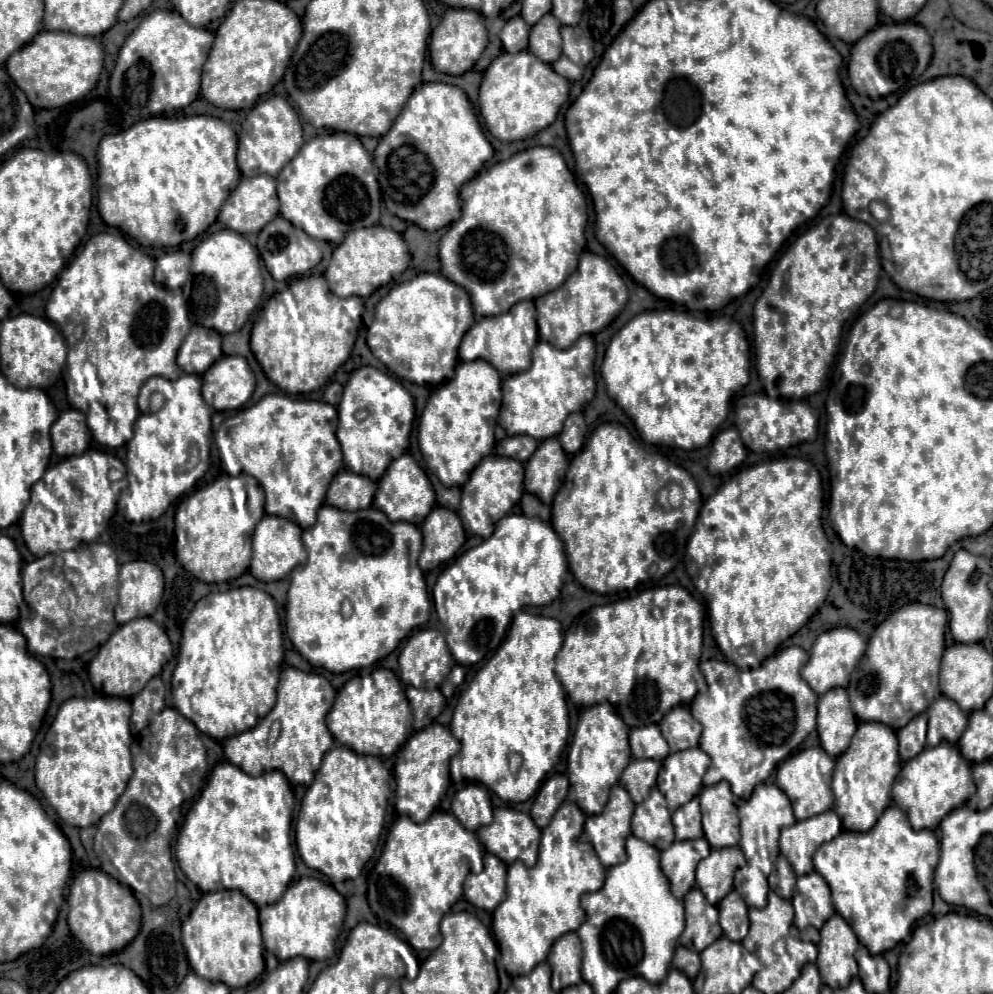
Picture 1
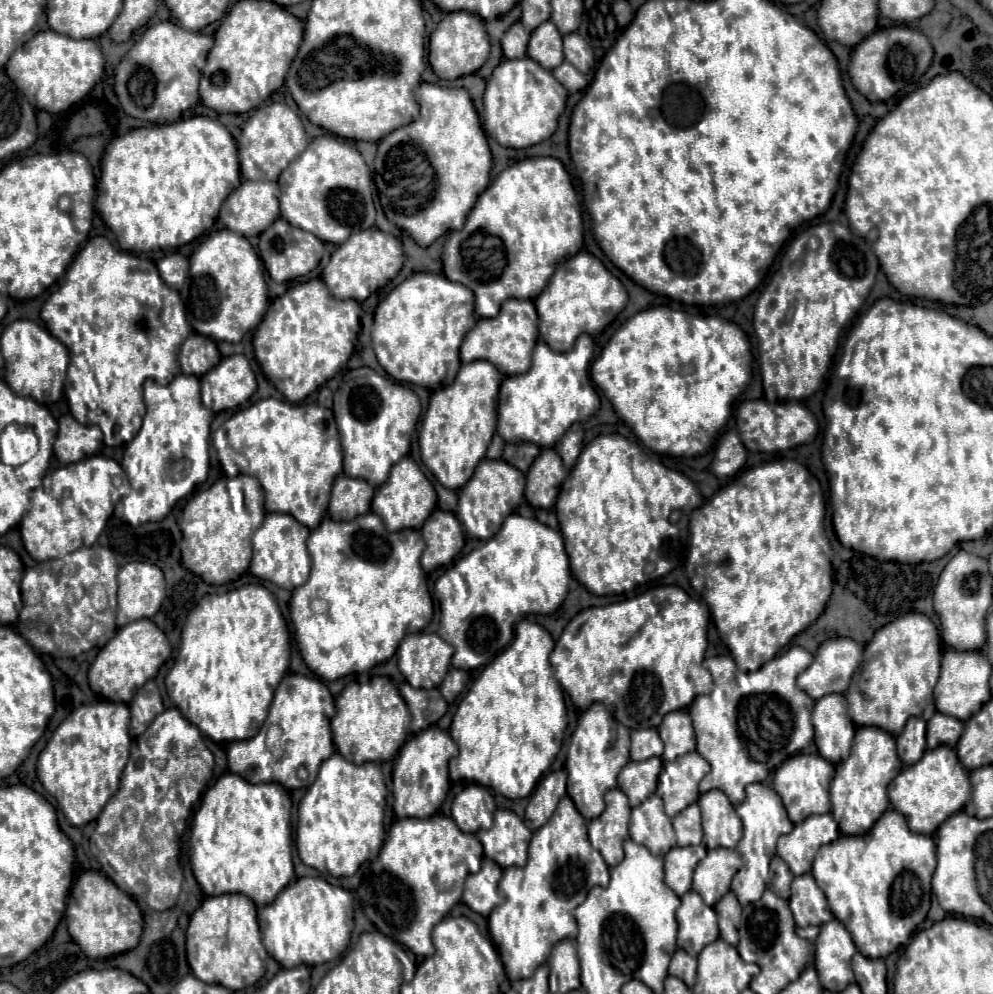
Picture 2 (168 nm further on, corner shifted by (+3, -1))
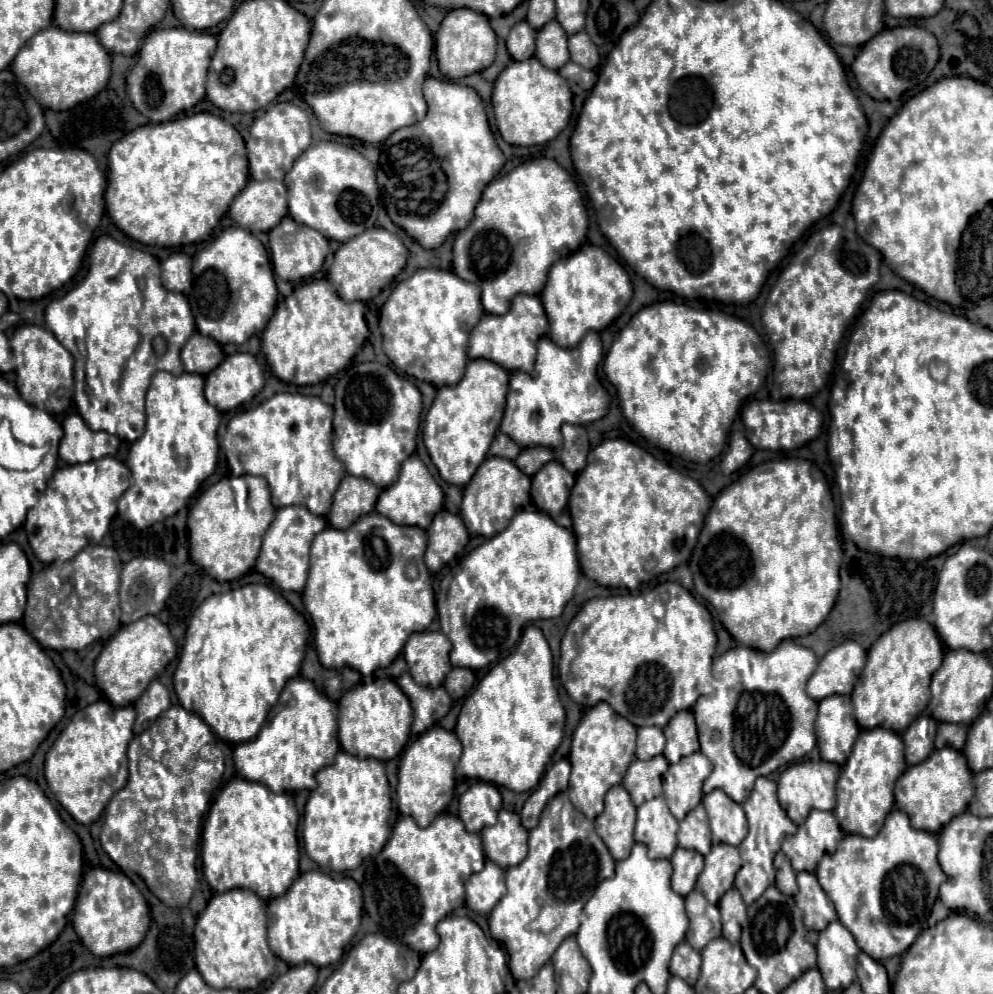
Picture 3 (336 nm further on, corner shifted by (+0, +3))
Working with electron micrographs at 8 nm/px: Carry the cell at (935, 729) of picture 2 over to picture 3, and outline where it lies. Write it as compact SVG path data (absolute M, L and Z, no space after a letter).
M939 722L937 726L937 736L935 736L935 748L957 748L961 750L965 744L965 736L967 736L967 726L965 724L945 724Z

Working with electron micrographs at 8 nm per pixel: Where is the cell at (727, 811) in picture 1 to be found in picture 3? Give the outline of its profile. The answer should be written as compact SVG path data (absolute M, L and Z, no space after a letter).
M713 790L703 796L703 806L709 816L713 842L727 842L739 846L747 832L747 820L741 804L733 802L725 792Z

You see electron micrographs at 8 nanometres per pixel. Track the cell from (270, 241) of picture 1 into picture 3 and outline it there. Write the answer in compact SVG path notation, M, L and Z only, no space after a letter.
M285 216L285 220L281 220L269 232L269 248L271 248L275 276L279 276L281 280L299 280L299 278L307 278L311 274L315 274L323 266L323 260L329 252L329 242L317 230L313 230L309 226L301 226L297 222L293 222L293 218Z

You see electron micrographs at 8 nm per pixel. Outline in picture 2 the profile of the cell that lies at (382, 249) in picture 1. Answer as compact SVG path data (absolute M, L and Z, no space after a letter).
M368 228L368 230L356 232L346 240L346 244L334 250L328 266L322 272L322 280L334 298L338 300L352 298L352 300L364 302L372 292L386 286L400 272L402 264L404 264L402 242L378 228Z

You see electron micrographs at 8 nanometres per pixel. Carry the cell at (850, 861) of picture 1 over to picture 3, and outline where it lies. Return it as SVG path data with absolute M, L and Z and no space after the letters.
M901 810L889 812L881 832L875 838L847 834L833 854L825 854L815 870L825 894L835 904L839 920L853 932L857 946L875 960L903 954L917 934L927 928L927 918L937 898L937 890L945 880L937 864L937 838L931 832L915 830Z

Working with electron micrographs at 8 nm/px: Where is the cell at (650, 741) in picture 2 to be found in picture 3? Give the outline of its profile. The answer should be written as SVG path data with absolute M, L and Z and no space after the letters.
M657 726L649 728L637 728L636 757L641 760L649 760L661 754L665 748L665 734Z

